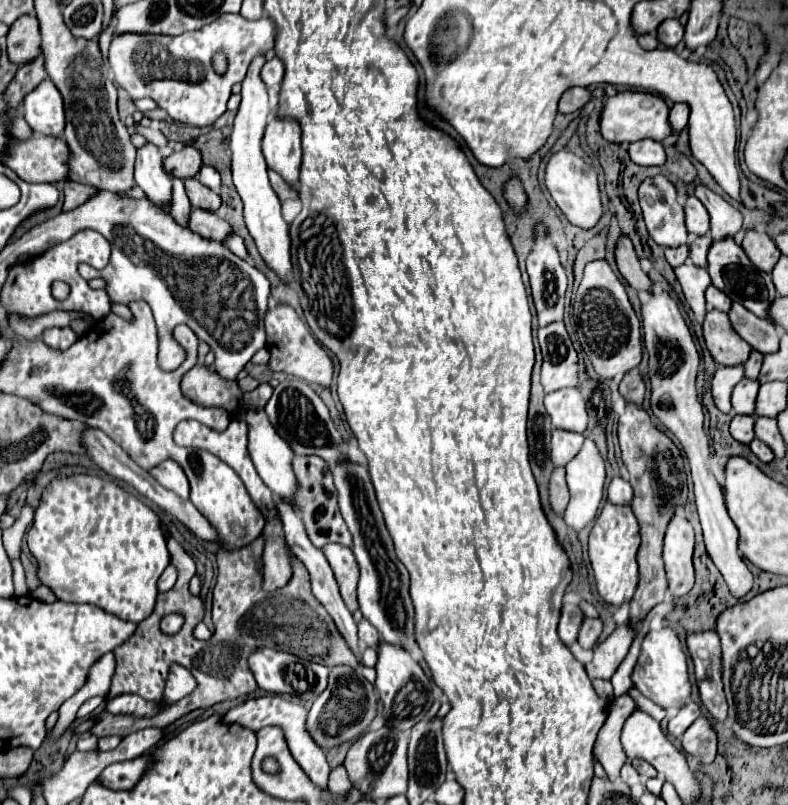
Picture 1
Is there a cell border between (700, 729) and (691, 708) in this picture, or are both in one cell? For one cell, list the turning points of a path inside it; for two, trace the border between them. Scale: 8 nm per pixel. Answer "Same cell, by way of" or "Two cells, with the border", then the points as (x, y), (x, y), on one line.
Two cells, with the border (679, 742), (686, 729), (698, 717), (702, 716)

